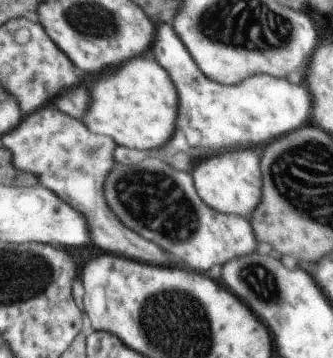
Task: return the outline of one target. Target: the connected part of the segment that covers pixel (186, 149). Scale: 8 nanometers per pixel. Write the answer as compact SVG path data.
M157 23L156 38L153 40L152 47L153 57L161 67L164 67L170 73L176 85L176 90L180 96L180 106L176 119L178 122L177 130L175 130L173 137L162 148L152 149L150 153L153 157L166 161L175 169L191 173L194 168L193 162L199 161L201 158L208 158L227 150L268 144L271 139L285 135L285 133L289 133L289 131L293 131L293 129L297 129L297 127L301 127L309 121L309 115L311 115L309 109L312 105L305 87L285 78L276 78L259 72L231 85L223 85L213 81L200 68L200 65L197 65L196 58L192 56L188 46L184 44L172 24Z

